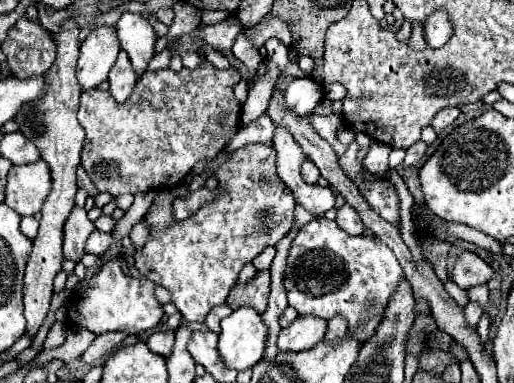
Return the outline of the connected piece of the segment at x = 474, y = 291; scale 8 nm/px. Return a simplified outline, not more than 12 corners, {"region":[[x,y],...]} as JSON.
{"region":[[487,284],[468,289],[468,301],[478,303],[488,313],[490,297]]}

